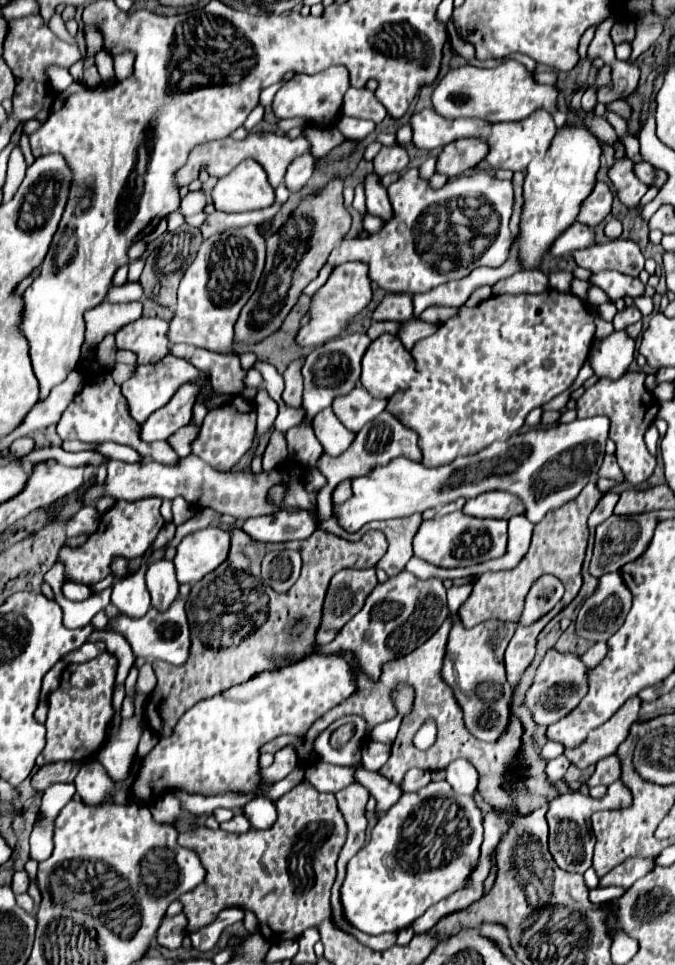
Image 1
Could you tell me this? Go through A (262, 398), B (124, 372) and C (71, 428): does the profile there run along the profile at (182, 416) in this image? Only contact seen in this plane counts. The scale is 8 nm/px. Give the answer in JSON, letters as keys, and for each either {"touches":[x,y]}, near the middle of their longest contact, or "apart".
{"A":"apart","B":"apart","C":{"touches":[148,442]}}

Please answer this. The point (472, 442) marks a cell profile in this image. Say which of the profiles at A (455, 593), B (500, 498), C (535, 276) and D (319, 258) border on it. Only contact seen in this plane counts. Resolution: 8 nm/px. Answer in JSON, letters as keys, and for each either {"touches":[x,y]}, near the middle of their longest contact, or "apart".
{"A":"apart","B":"apart","C":{"touches":[521,293]},"D":"apart"}

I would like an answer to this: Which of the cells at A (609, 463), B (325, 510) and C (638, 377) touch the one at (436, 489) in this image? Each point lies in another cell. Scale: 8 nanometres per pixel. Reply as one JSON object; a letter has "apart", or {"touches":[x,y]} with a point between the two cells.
{"A":{"touches":[599,468]},"B":{"touches":[386,464]},"C":{"touches":[599,415]}}

